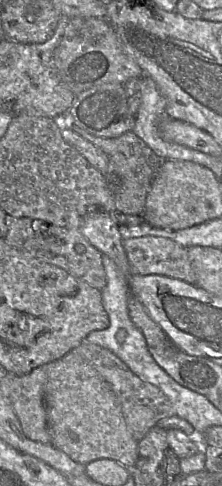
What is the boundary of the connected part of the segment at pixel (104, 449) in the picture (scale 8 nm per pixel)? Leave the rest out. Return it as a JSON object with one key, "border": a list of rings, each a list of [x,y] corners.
{"border":[[[71,351],[62,358],[48,363],[47,366],[44,404],[51,444],[67,454],[73,461],[83,465],[98,459],[112,459],[128,469],[134,468],[138,458],[138,442],[127,428],[121,404],[111,386],[93,366],[79,354]]]}

